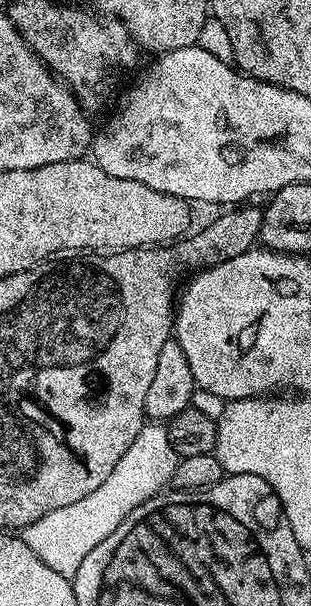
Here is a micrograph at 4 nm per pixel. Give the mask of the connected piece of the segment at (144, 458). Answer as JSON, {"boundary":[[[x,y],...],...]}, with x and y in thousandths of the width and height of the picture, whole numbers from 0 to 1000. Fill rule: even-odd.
{"boundary":[[[482,696],[453,706],[447,721],[408,734],[408,748],[383,754],[370,774],[357,774],[344,794],[331,794],[318,807],[280,814],[280,820],[232,833],[203,833],[203,840],[174,840],[167,847],[151,847],[151,853],[125,853],[125,860],[74,871],[61,888],[80,894],[87,906],[100,906],[100,913],[113,913],[113,919],[125,919],[125,926],[138,926],[138,932],[177,939],[177,946],[232,952],[318,893],[344,893],[344,886],[357,886],[357,880],[370,880],[370,873],[383,873],[383,866],[395,866],[405,853],[447,840],[447,833],[553,799],[572,756],[540,710],[514,696]]]}

